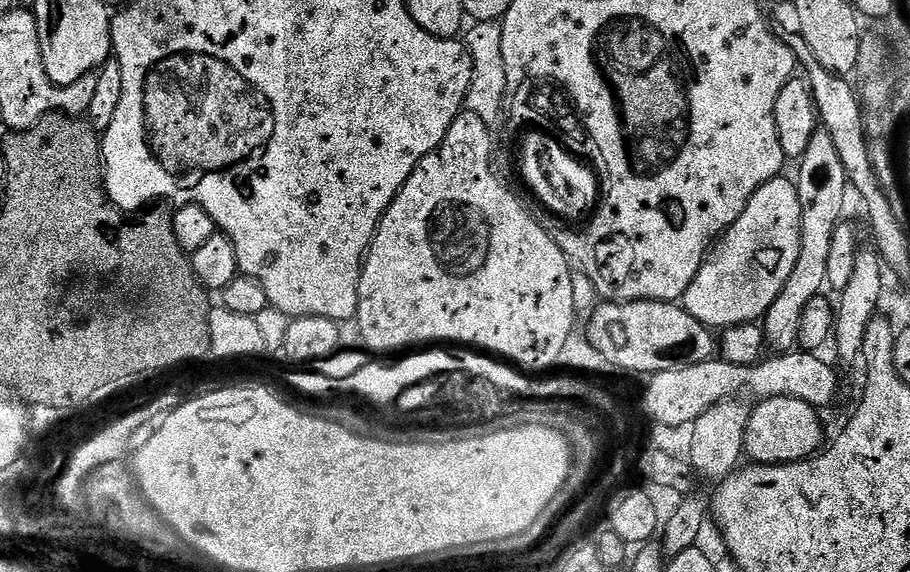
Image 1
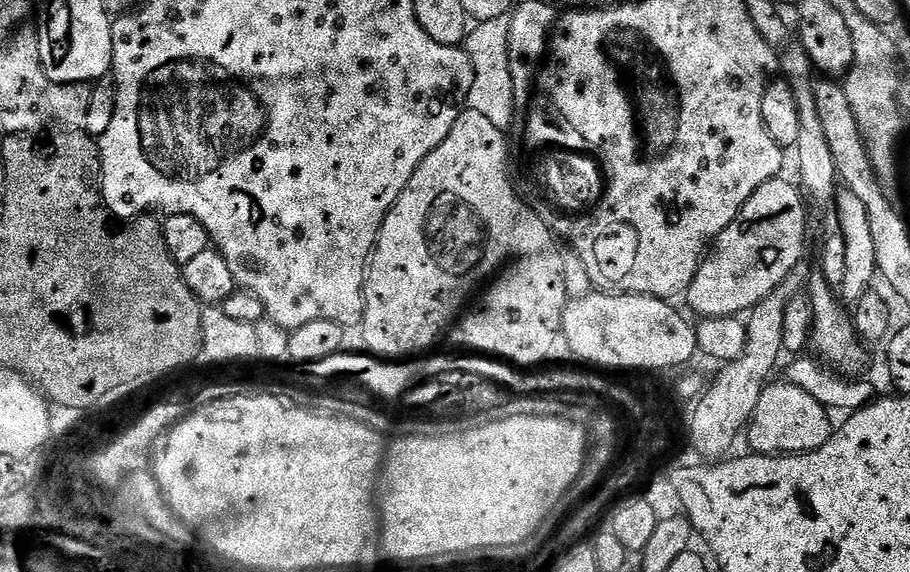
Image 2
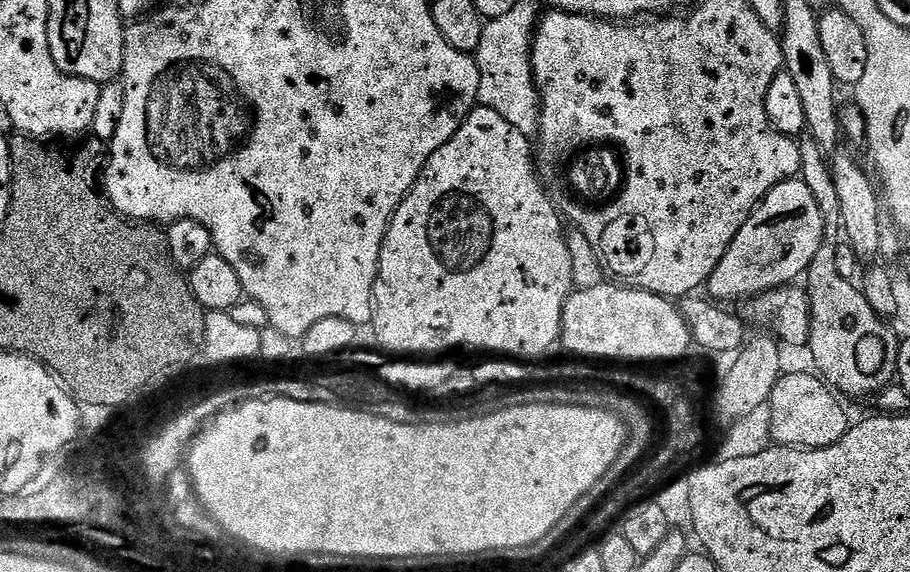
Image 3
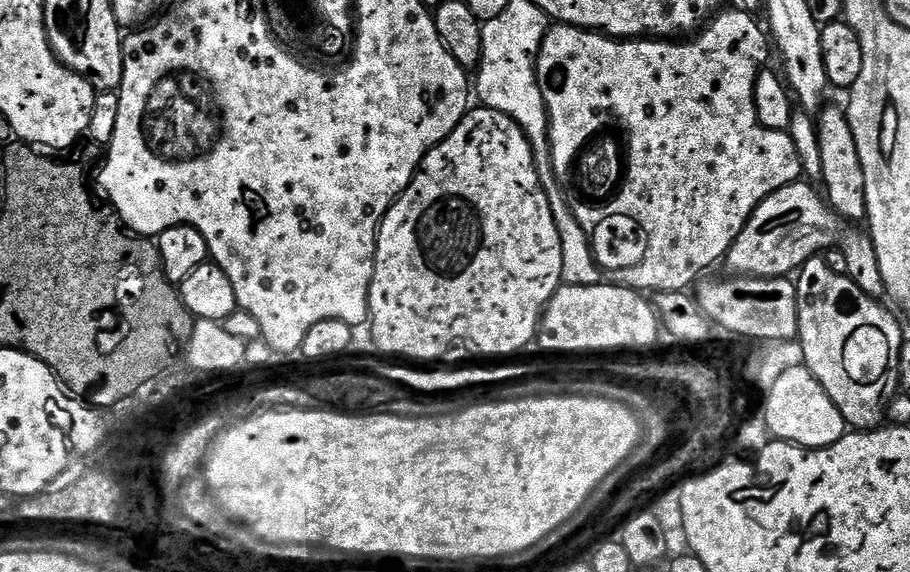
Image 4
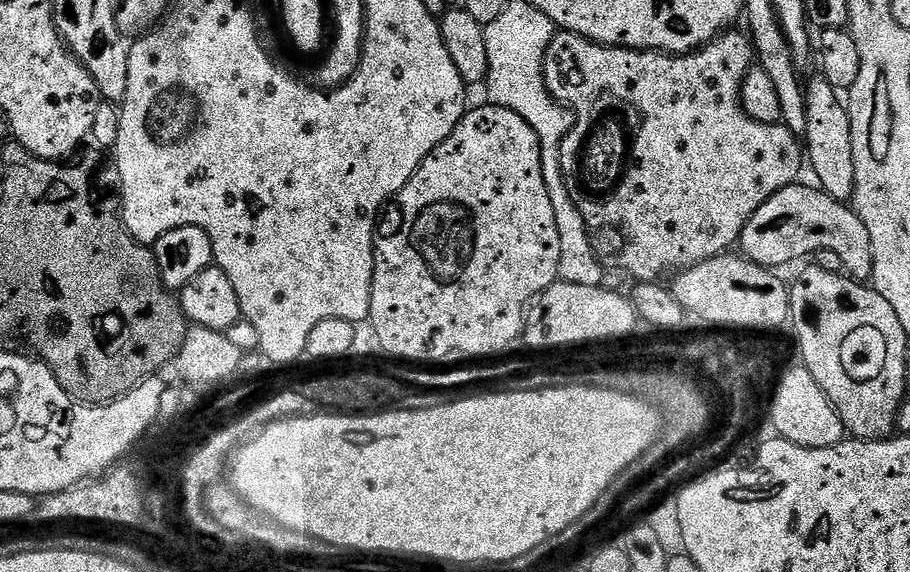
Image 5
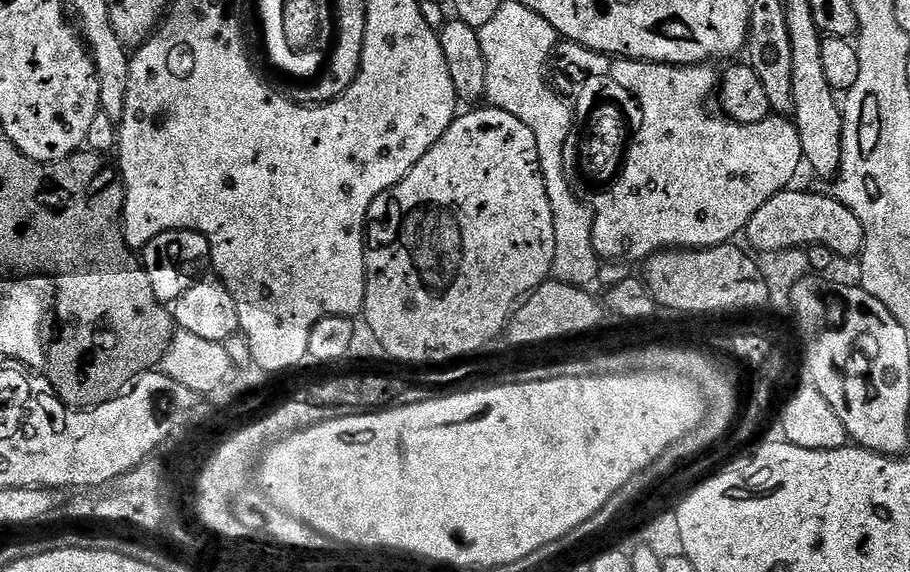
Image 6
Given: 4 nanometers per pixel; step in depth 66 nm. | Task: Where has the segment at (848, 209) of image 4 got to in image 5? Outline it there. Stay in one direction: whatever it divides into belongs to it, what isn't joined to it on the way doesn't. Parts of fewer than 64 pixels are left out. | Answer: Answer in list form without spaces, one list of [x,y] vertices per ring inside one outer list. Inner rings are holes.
[[[816,74],[804,89],[806,104],[806,132],[802,137],[806,149],[806,164],[816,175],[815,183],[830,198],[851,201],[854,182],[854,138],[850,134],[850,114],[848,105],[841,93],[830,82],[826,82],[823,74]]]

